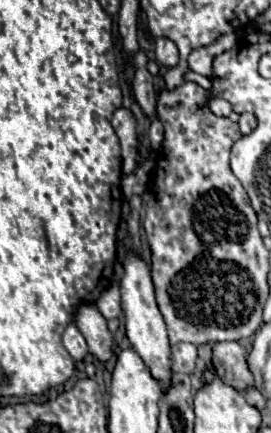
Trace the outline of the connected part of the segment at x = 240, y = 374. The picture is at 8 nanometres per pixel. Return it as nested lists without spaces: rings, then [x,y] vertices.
[[[234,341],[228,343],[216,343],[212,351],[212,363],[216,367],[216,373],[226,381],[232,383],[232,387],[244,391],[248,385],[254,383],[252,373],[246,365],[246,351]]]

